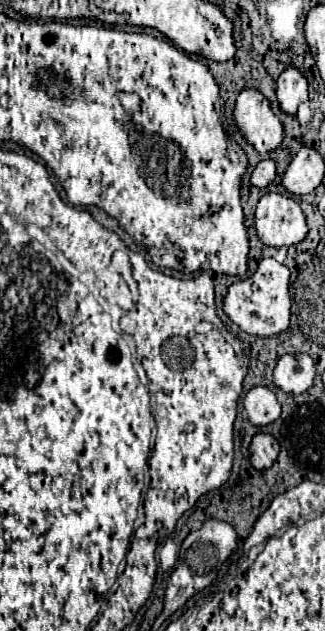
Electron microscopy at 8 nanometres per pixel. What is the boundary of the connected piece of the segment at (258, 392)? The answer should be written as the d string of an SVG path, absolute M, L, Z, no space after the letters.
M267 386L251 388L243 398L243 408L255 426L267 426L281 416L281 404Z

